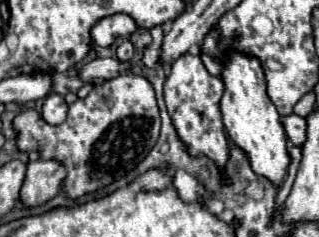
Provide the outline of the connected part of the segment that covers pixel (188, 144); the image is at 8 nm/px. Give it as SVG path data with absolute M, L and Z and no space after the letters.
M183 55L171 65L171 73L163 85L163 97L183 147L191 157L207 157L211 159L221 171L229 161L229 141L223 131L223 119L219 101L223 95L223 81L209 75L199 55Z

